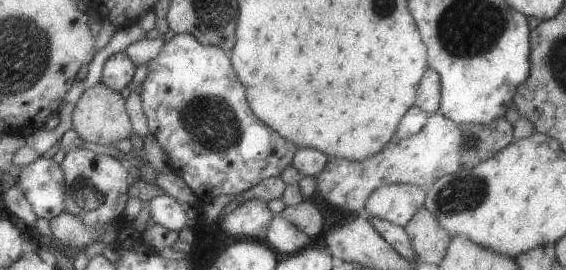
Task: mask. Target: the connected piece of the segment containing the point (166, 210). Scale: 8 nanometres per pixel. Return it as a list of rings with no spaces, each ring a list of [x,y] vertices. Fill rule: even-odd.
[[[168,193],[153,198],[146,205],[149,206],[153,220],[168,230],[182,232],[191,224],[181,203]]]

